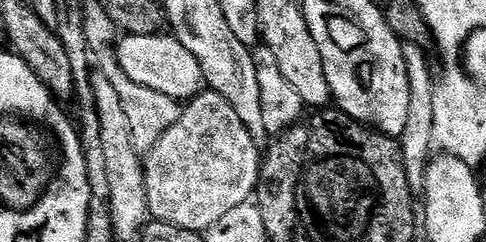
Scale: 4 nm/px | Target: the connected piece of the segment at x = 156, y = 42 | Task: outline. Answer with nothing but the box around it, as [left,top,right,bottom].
[114,33,205,103]

